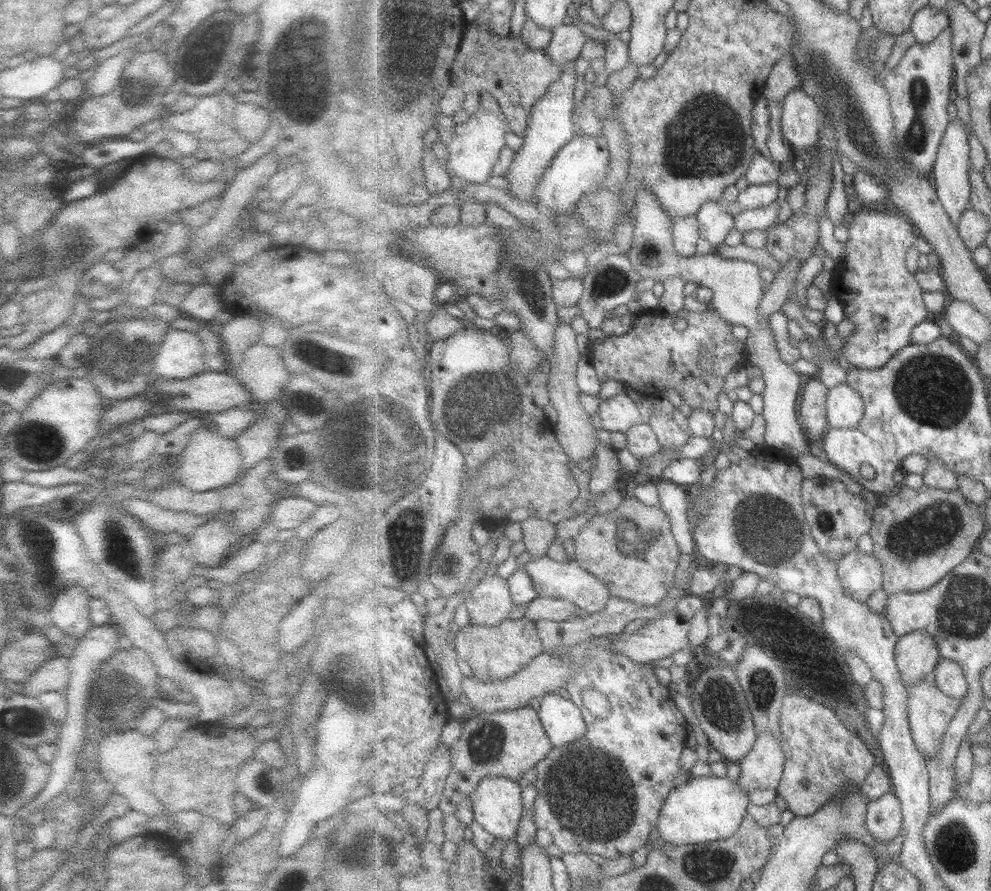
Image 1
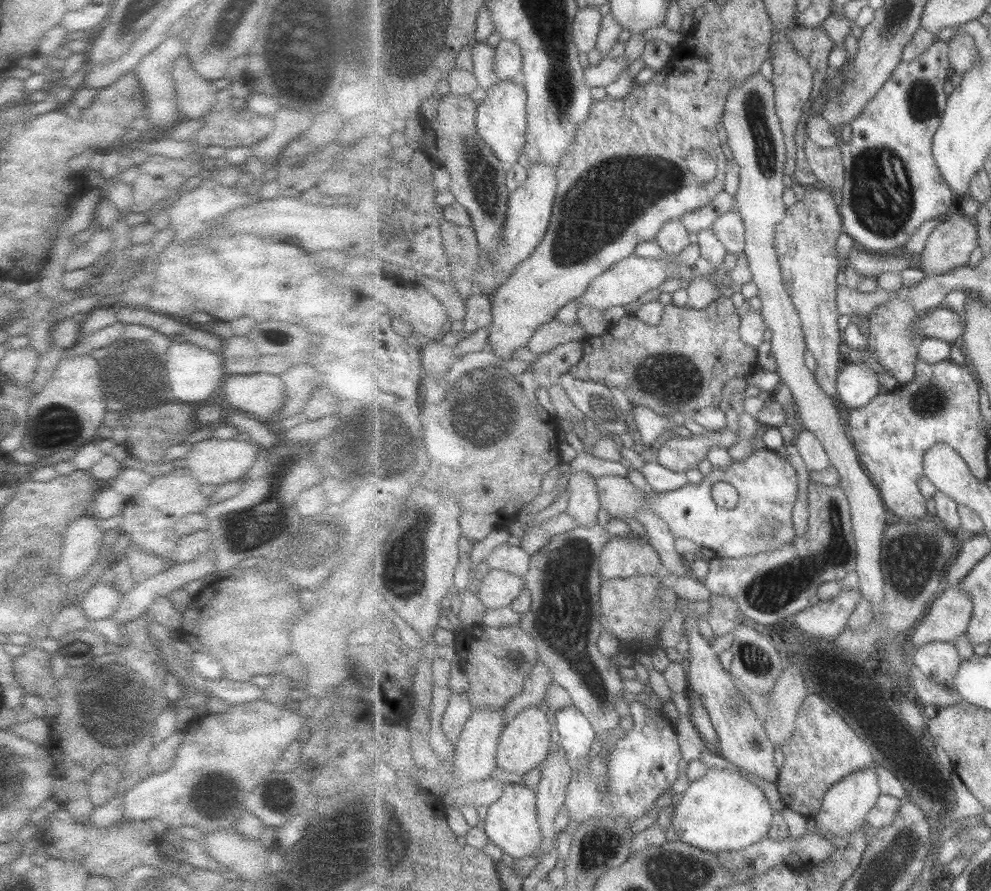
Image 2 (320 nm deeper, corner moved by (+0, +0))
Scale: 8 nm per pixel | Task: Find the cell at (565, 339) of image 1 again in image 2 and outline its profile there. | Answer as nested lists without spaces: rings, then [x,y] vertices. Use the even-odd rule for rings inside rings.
[[[588,472],[572,473],[568,482],[570,496],[565,512],[575,521],[577,527],[597,525],[599,508],[602,508],[599,498],[597,478]]]

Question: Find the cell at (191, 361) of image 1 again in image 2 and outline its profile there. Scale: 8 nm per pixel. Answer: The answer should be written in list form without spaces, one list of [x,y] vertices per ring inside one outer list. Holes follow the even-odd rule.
[[[189,341],[171,343],[165,358],[166,375],[170,393],[179,402],[199,402],[208,399],[220,390],[225,374],[222,367],[222,354],[197,346]]]

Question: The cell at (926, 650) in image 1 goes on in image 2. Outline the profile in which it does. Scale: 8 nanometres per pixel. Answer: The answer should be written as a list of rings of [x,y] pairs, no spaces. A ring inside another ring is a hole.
[[[959,587],[944,588],[929,608],[929,614],[922,619],[915,628],[912,637],[913,647],[917,650],[929,642],[943,641],[955,642],[959,636],[968,633],[969,624],[972,622],[973,599]]]

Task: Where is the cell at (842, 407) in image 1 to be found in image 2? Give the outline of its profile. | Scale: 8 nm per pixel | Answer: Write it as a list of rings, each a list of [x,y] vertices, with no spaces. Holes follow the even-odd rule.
[[[864,364],[843,365],[838,377],[838,395],[846,412],[868,405],[879,394],[881,385],[877,371]]]

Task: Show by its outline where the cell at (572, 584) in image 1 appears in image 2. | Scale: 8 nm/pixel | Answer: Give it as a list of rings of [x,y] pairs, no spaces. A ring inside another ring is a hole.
[[[507,543],[495,547],[485,560],[491,569],[508,571],[523,579],[529,572],[531,561],[529,552]]]

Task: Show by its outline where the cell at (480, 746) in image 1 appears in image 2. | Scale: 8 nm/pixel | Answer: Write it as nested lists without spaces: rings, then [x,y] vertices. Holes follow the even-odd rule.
[[[529,707],[520,712],[502,730],[497,751],[499,768],[509,776],[523,776],[533,768],[539,768],[550,752],[551,748],[551,724],[547,714],[539,710],[539,707]]]

